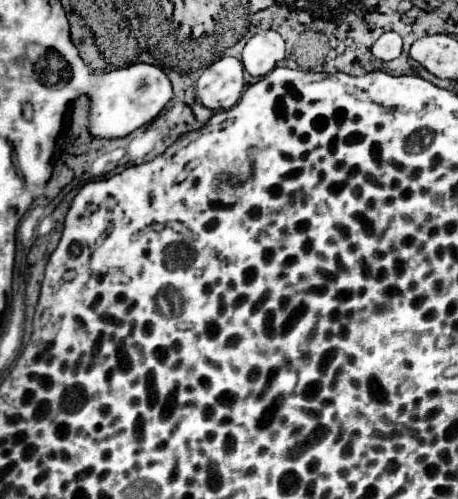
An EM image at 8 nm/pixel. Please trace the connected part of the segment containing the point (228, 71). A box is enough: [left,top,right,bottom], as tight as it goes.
[197,57,243,109]

